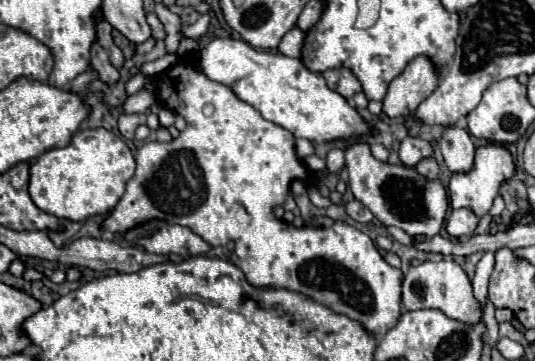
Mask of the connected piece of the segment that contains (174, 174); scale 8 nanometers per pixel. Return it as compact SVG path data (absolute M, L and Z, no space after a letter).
M182 58L162 74L154 76L154 84L160 106L180 114L186 120L186 130L168 144L146 142L138 148L136 172L130 178L118 206L106 218L104 230L120 236L140 222L162 218L170 224L188 226L202 240L224 238L226 244L234 240L234 264L246 274L250 284L302 292L316 302L330 306L334 312L362 322L378 336L384 336L392 326L396 326L402 314L402 272L382 258L374 242L364 232L356 232L356 236L320 236L320 230L294 230L274 218L272 208L276 204L284 204L292 180L304 180L310 174L294 152L294 136L282 126L264 120L256 108L242 102L232 90L228 90L228 86L210 80L192 58Z

